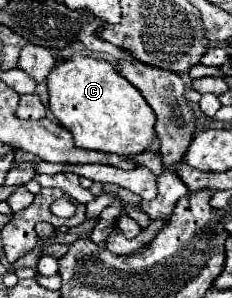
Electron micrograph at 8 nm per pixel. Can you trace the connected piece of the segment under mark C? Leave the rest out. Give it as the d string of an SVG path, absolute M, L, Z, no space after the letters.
M73 55L51 69L47 87L51 113L71 131L77 147L115 155L137 155L151 149L155 141L155 113L115 65L95 57Z

